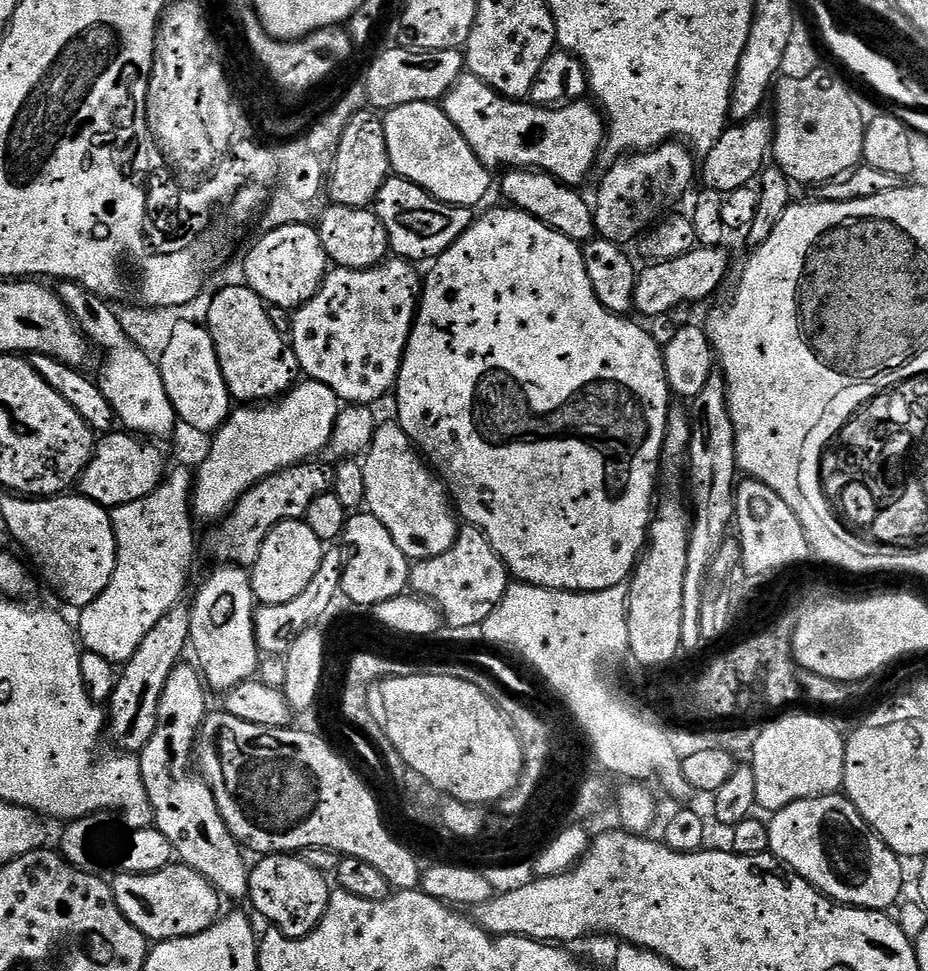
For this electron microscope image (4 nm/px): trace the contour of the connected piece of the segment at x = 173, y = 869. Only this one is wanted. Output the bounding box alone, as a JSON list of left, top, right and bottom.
[111,862,222,941]

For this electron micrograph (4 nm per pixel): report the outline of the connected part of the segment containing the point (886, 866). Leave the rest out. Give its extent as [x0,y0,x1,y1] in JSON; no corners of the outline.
[767,794,904,910]

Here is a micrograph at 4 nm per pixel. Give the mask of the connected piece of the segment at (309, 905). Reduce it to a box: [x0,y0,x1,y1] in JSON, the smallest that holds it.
[247,854,329,942]

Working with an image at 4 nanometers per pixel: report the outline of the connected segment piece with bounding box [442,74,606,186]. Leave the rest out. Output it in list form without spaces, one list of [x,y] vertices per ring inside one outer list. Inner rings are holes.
[[[465,74],[444,97],[442,107],[489,170],[539,170],[563,184],[580,186],[606,144],[606,121],[601,109],[586,101],[581,98],[555,108],[540,108],[524,100],[509,100],[477,76]]]

